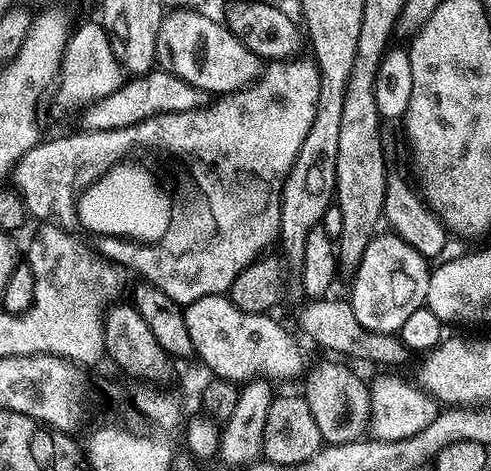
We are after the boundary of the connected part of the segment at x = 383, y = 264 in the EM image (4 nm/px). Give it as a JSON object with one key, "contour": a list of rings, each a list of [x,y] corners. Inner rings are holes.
{"contour":[[[388,234],[385,240],[380,239],[373,238],[359,264],[355,265],[350,303],[354,318],[358,318],[366,330],[396,334],[414,310],[425,307],[430,264],[422,254],[418,254],[418,250],[414,250],[414,246],[402,242],[394,234]]]}

